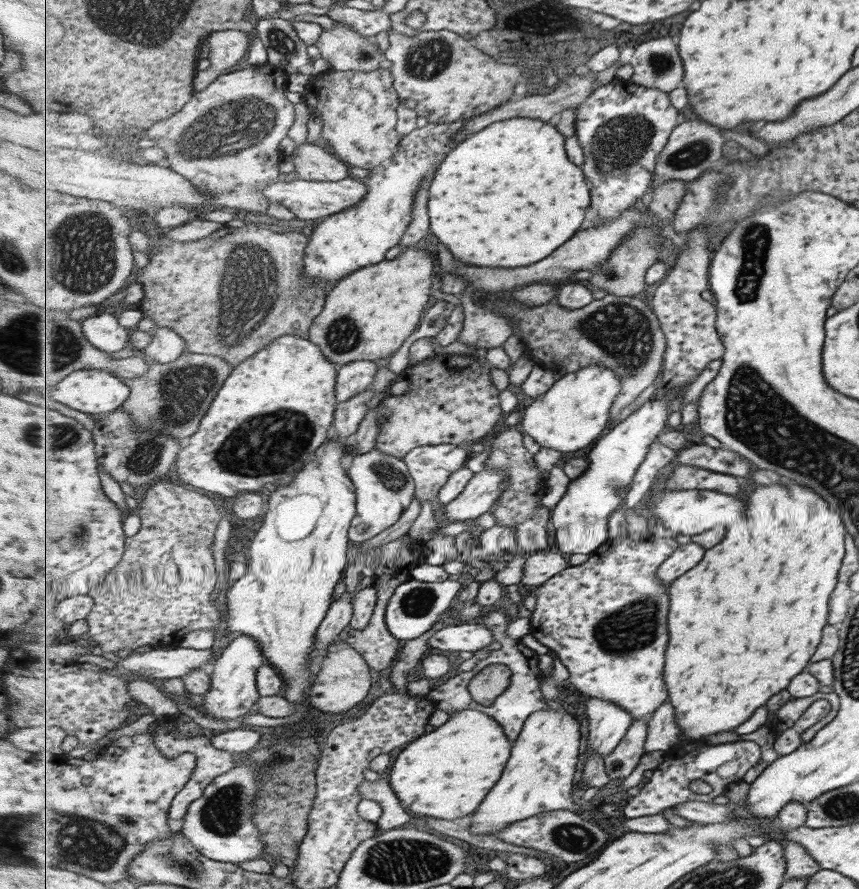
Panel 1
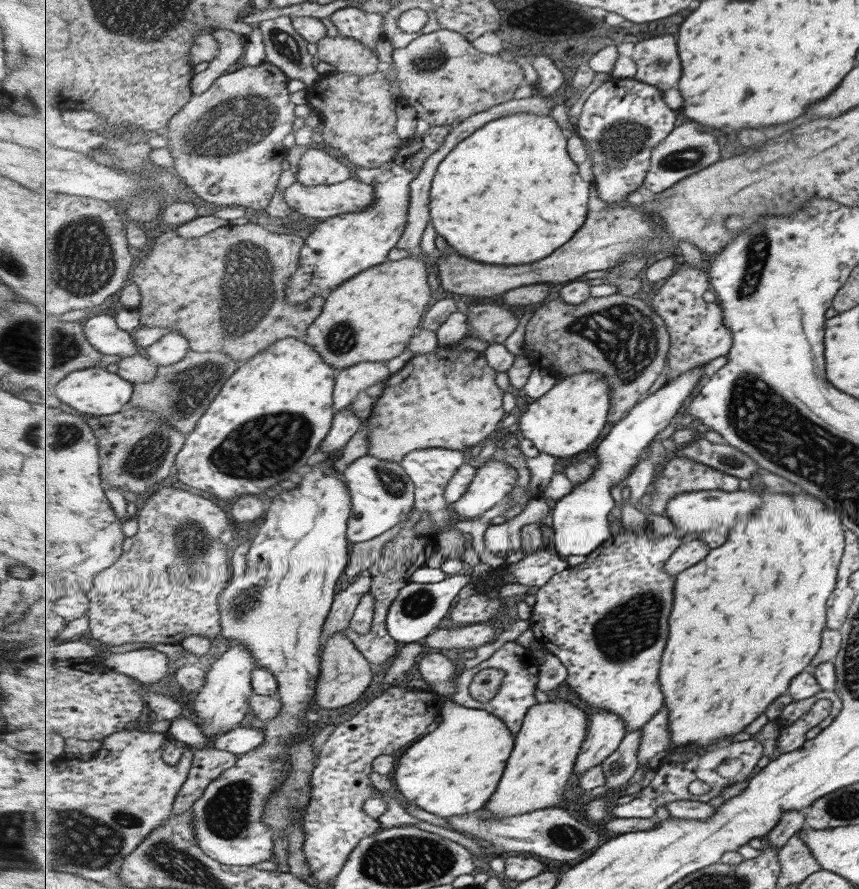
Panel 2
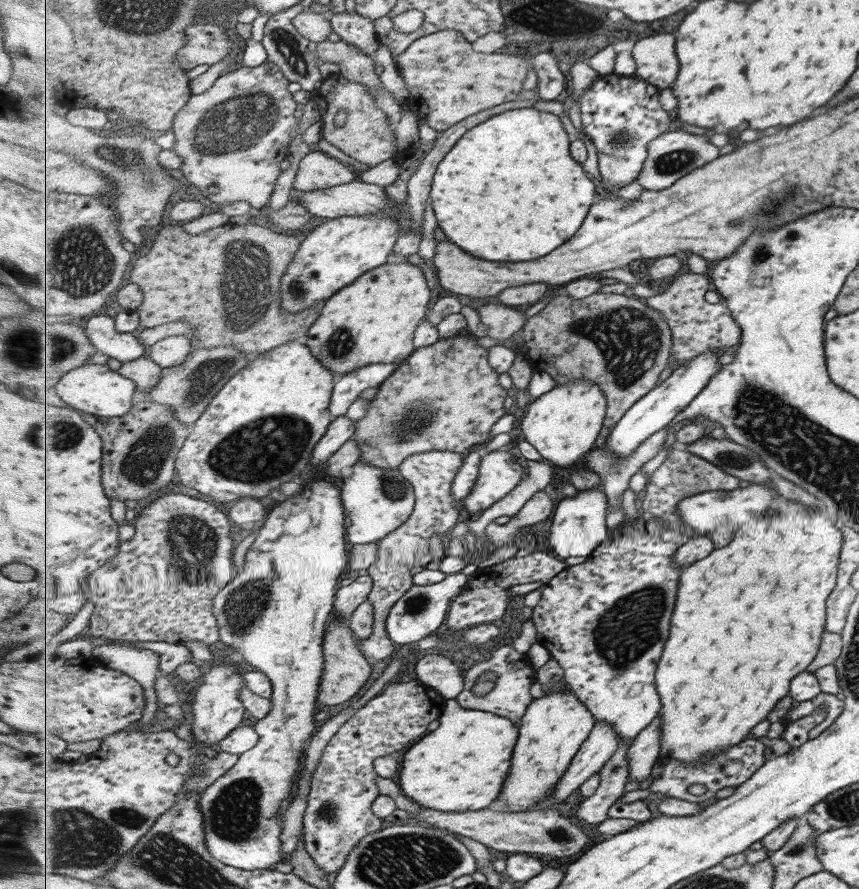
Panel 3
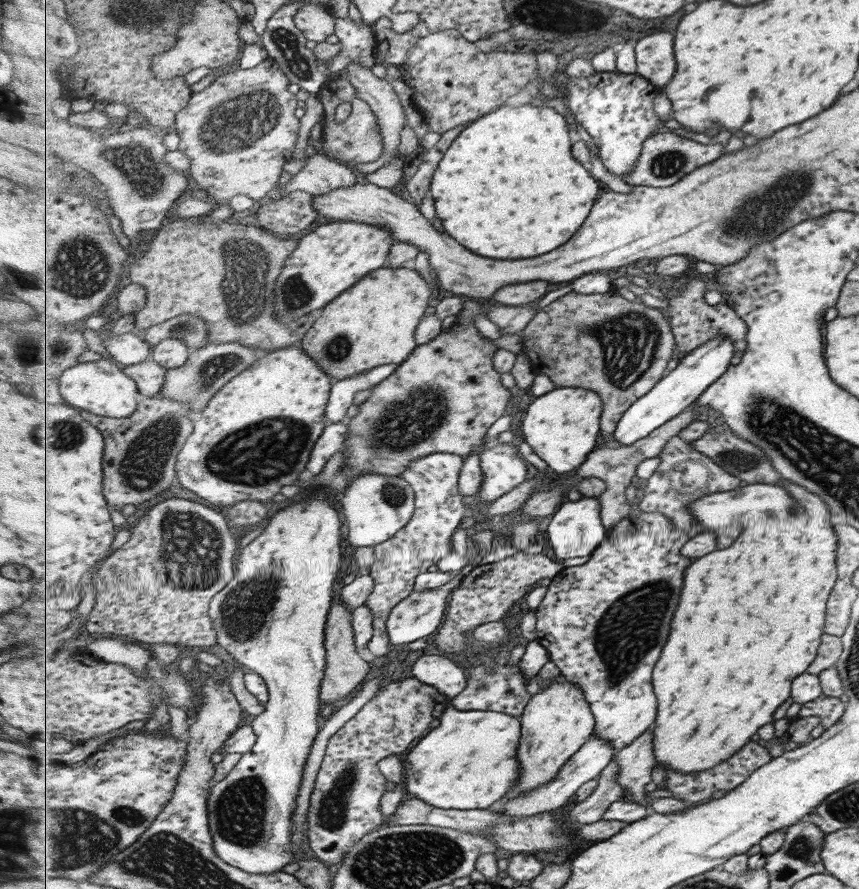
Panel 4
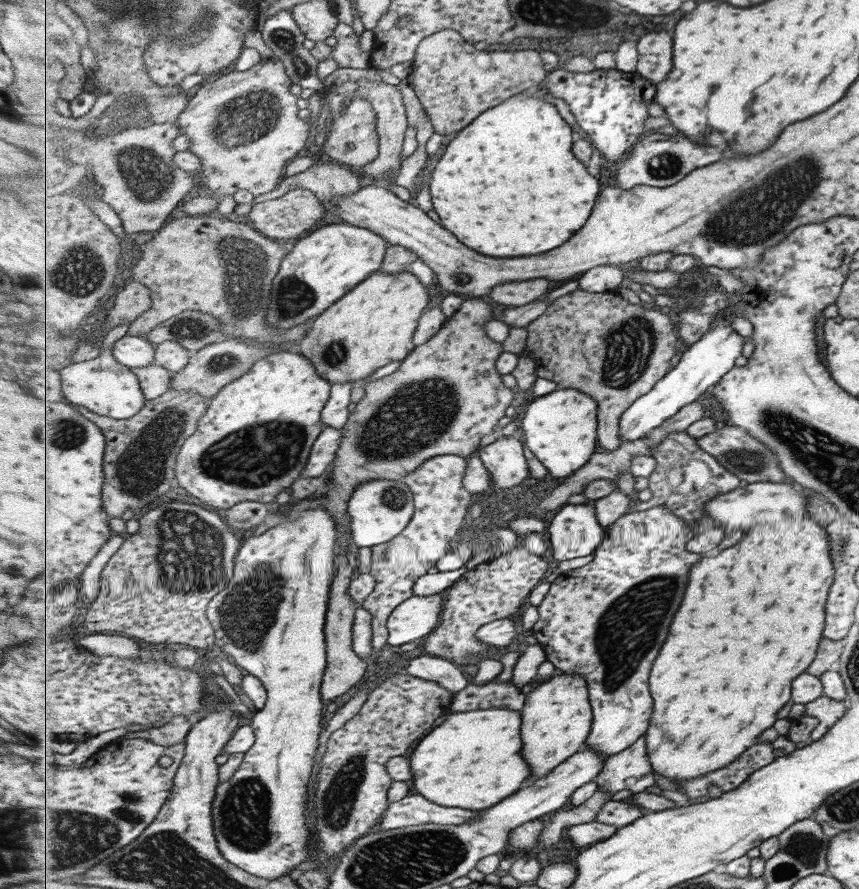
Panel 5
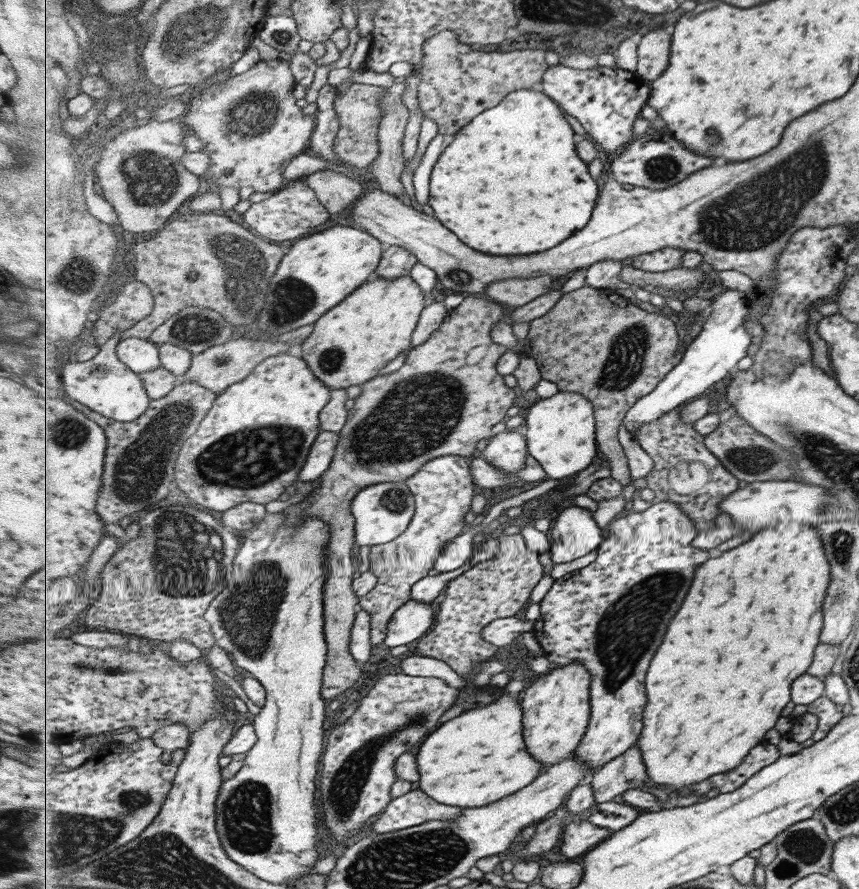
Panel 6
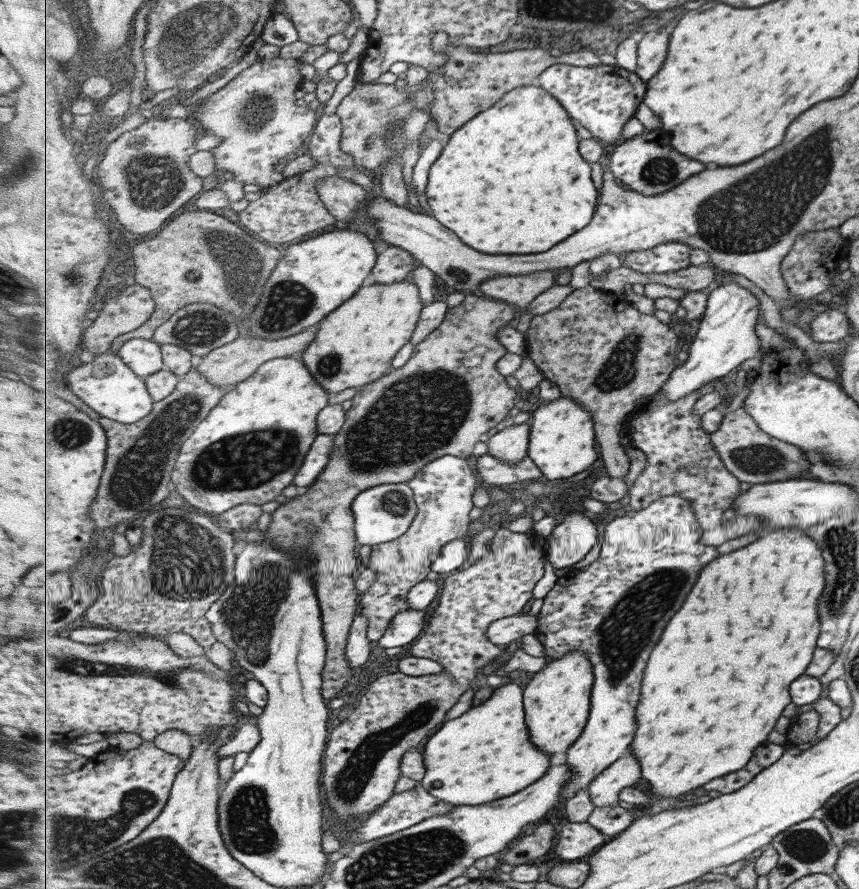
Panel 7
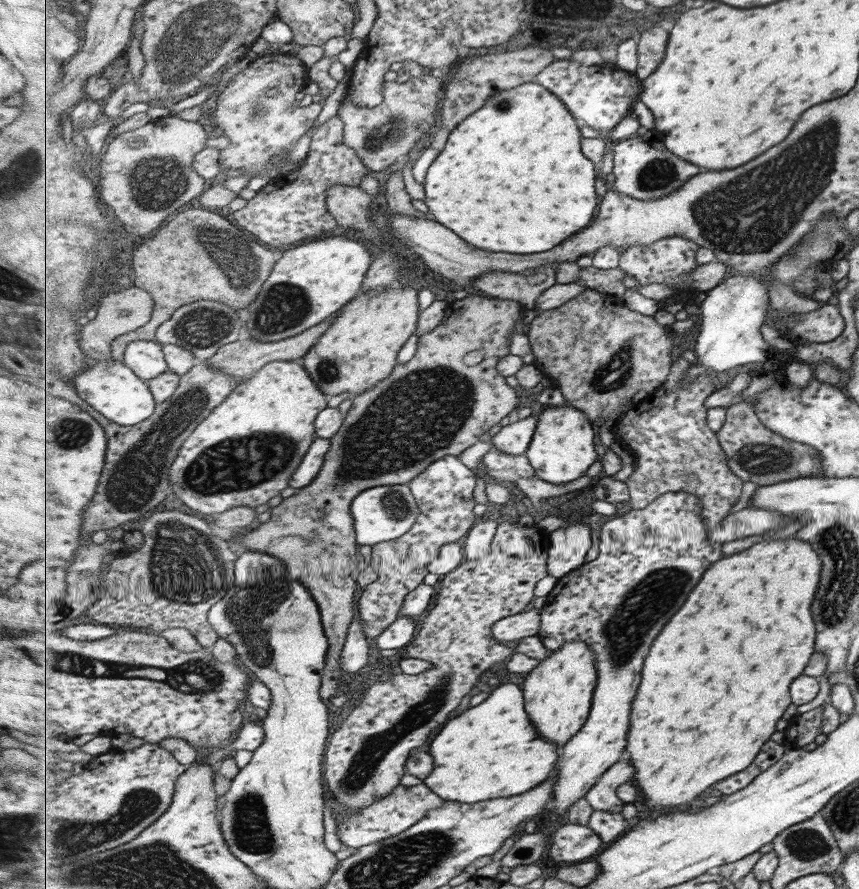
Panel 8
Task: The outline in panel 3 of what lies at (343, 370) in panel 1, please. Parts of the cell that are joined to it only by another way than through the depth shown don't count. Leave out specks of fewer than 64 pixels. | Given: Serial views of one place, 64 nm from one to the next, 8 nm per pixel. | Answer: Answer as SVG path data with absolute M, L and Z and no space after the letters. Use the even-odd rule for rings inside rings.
M397 363L369 364L369 366L357 368L349 374L337 377L330 403L334 419L345 416L347 408L359 398L363 390L378 389L397 369Z

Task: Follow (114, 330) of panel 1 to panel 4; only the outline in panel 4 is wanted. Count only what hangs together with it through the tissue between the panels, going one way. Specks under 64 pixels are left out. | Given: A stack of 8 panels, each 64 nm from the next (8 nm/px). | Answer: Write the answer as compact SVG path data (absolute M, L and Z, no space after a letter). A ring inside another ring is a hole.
M95 314L93 318L87 320L84 326L95 331L101 338L105 350L116 362L124 366L141 364L152 357L152 345L145 339L141 340L141 338L134 336L133 332L113 335L107 331L105 316Z

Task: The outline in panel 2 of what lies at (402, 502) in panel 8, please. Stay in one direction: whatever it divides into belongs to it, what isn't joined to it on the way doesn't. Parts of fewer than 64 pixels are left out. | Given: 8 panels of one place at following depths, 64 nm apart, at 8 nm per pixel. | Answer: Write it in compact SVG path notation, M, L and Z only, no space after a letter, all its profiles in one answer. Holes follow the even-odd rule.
M368 454L355 460L342 472L353 502L348 538L355 544L373 541L403 522L416 503L416 484L409 478L403 464L379 460Z

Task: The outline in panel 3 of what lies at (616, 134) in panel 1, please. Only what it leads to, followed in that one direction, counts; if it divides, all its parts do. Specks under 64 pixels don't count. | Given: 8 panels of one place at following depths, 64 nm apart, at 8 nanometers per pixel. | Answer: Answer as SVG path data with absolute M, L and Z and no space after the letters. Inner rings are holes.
M613 72L598 75L577 97L583 130L597 150L599 174L608 195L616 195L616 188L620 186L637 182L649 156L651 141L669 132L674 113L661 107L660 90L637 75L625 76Z

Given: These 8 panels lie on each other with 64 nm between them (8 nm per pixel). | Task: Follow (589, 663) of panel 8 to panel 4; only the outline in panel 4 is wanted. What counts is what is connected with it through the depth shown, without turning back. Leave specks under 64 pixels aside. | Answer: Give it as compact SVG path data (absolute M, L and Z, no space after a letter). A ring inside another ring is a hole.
M569 680L557 682L539 690L519 716L522 722L522 744L519 758L522 764L522 778L509 798L524 796L539 785L557 777L570 758L579 753L595 733L595 713L585 698L583 689Z

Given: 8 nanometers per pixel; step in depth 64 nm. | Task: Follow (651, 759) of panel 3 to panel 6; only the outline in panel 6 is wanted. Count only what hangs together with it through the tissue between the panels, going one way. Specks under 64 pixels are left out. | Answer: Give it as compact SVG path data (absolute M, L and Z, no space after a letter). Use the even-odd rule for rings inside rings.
M638 745L609 765L603 766L590 782L595 790L595 801L598 801L598 804L612 802L615 796L623 795L631 789L655 786L655 783L648 778Z

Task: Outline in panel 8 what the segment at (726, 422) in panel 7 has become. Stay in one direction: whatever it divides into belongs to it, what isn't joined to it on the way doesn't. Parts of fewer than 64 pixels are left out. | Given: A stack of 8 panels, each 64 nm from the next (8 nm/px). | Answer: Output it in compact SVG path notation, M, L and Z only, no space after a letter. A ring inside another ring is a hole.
M750 400L738 401L727 408L725 426L717 433L723 451L729 457L729 466L744 481L760 486L771 486L821 472L821 459L815 447L791 440L769 429L755 411Z

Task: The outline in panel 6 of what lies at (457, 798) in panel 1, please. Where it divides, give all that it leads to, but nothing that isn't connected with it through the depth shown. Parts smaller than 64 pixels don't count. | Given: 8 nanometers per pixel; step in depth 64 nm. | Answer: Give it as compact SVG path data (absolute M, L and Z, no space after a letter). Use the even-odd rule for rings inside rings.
M529 653L526 656L527 658L525 657L520 665L512 670L512 680L503 688L503 695L499 699L495 699L484 707L465 710L459 718L445 721L439 730L423 742L422 750L417 752L421 779L416 786L437 802L461 809L482 808L503 798L511 797L545 772L542 762L532 756L532 752L528 750L525 734L523 734L524 710L522 701L519 700L522 700L523 692L529 686L524 676L529 676L532 672L523 665L531 659Z

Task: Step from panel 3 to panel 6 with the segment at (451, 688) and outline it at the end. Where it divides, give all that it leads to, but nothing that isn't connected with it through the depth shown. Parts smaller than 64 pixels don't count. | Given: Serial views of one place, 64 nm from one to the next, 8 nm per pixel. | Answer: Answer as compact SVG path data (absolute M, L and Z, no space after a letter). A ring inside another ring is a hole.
M421 655L407 657L401 662L402 672L416 677L437 677L445 679L451 687L457 689L467 686L467 680L443 660Z

